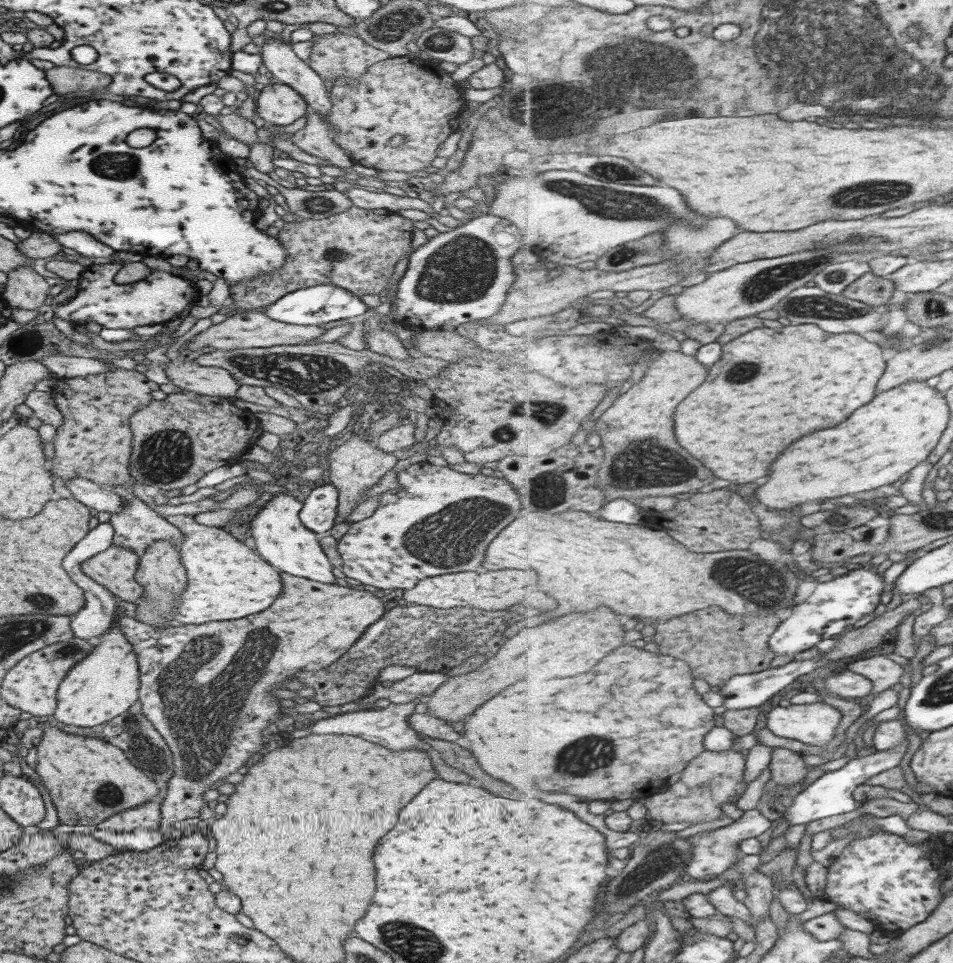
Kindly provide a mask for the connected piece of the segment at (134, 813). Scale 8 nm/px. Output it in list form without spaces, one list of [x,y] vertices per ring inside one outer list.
[[[149,801],[139,806],[108,816],[95,826],[111,832],[131,832],[136,828],[153,828],[160,824],[160,804]]]

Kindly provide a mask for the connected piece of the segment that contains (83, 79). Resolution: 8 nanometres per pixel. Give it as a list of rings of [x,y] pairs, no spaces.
[[[54,66],[44,70],[47,82],[53,88],[53,94],[71,96],[92,91],[94,88],[105,90],[111,77],[96,71],[83,70],[83,67],[67,68]]]

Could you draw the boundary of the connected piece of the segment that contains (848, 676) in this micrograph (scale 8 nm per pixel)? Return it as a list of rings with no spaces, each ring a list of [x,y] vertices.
[[[846,671],[827,678],[827,687],[831,693],[847,699],[864,700],[870,698],[873,682],[857,672]]]

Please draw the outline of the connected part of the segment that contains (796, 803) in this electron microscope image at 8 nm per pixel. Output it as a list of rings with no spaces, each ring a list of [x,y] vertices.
[[[907,740],[904,744],[892,748],[887,751],[876,751],[865,758],[855,757],[848,763],[835,771],[828,771],[822,777],[811,783],[804,791],[794,794],[793,802],[788,806],[784,814],[789,827],[797,826],[798,824],[807,824],[813,820],[821,820],[827,816],[837,816],[837,814],[845,814],[859,807],[857,801],[852,800],[851,794],[867,782],[868,778],[881,774],[885,770],[895,768],[901,764],[905,751],[907,750]]]

